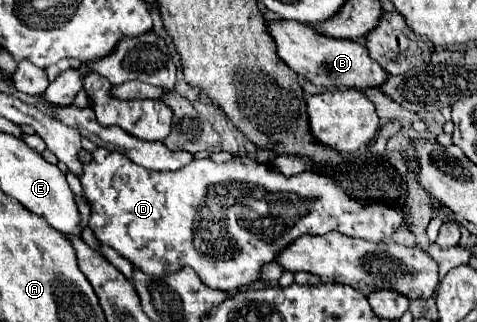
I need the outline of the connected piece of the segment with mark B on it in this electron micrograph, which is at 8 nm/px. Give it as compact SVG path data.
M292 20L266 22L266 28L276 42L276 52L280 60L286 66L290 66L290 70L294 70L298 76L312 82L314 86L338 86L338 88L364 90L364 88L376 88L384 84L384 80L388 78L388 72L368 56L366 46L354 40L344 40L344 38L334 40L330 36L316 32L308 24L300 24Z

